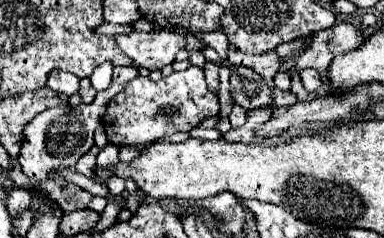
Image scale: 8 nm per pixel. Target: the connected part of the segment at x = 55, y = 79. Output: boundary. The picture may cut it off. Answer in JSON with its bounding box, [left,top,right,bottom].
[47,71,79,95]

